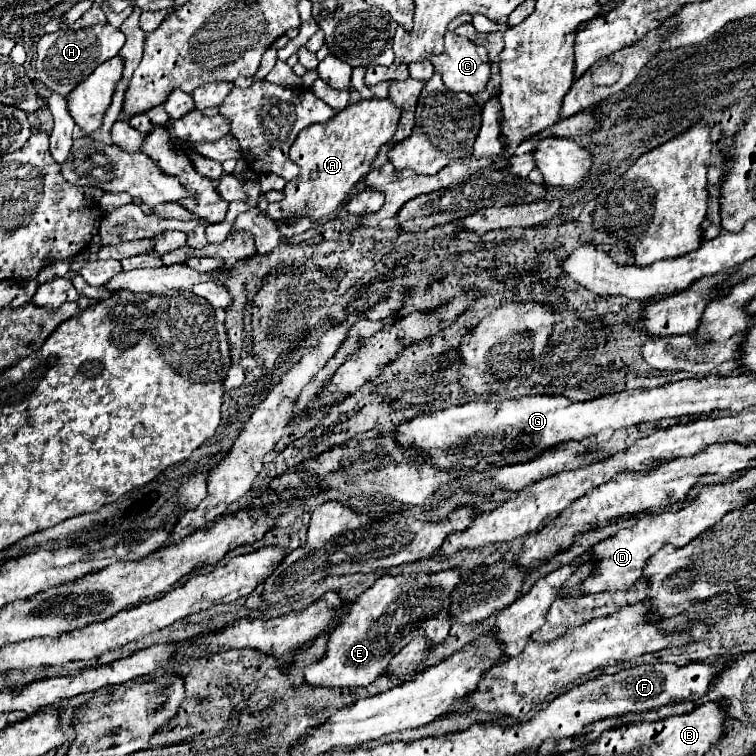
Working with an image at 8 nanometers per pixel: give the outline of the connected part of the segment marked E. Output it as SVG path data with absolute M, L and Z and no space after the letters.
M447 569L439 573L417 573L417 575L383 575L363 595L351 603L351 609L343 613L341 623L329 631L329 647L321 661L305 669L305 679L315 687L367 687L389 671L389 661L417 635L425 637L429 647L443 643L449 637L451 627L451 593L461 583L459 569Z

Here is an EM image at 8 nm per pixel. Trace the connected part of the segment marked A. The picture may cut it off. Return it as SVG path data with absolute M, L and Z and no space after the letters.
M373 97L349 103L327 123L315 123L303 129L297 135L289 153L291 161L299 165L301 173L291 179L283 189L283 213L293 211L297 213L297 217L307 215L313 221L319 221L337 211L337 207L347 199L355 183L371 171L371 163L377 157L379 147L395 135L399 117L401 109L393 101Z

